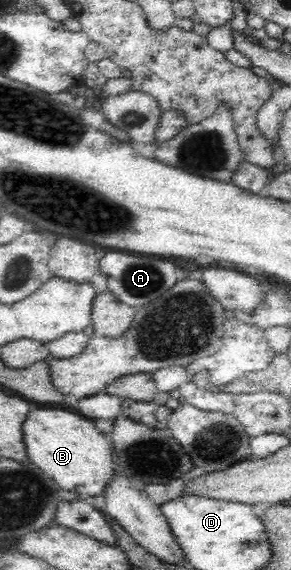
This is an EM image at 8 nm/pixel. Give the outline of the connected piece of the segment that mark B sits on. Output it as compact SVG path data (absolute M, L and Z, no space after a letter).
M57 408L31 410L23 420L21 433L29 462L57 483L61 489L75 491L80 495L99 496L105 483L115 474L116 466L113 465L112 448L108 437L97 432L93 421L81 415Z

